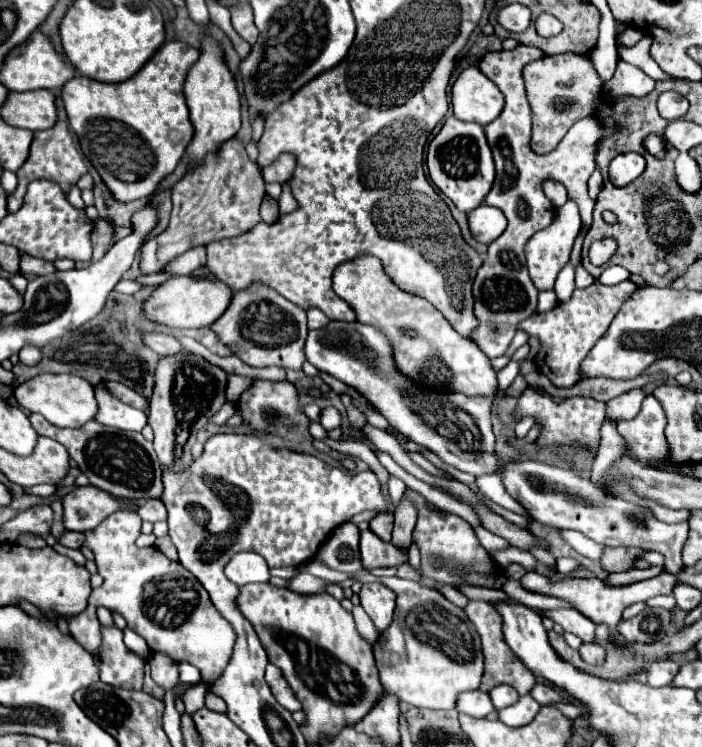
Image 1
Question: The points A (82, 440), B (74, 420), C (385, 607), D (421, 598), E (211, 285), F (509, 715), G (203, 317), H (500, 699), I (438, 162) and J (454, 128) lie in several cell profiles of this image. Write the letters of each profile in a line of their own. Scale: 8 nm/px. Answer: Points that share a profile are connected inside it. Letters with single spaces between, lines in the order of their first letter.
A
B
C
D
E G
F
H
I J

